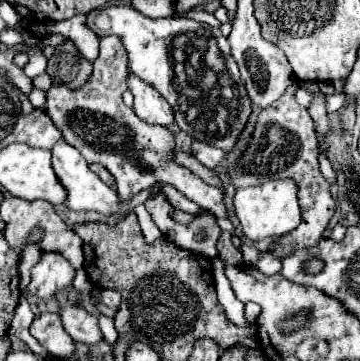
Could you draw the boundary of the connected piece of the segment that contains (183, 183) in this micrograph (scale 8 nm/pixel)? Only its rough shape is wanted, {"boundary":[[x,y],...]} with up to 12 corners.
{"boundary":[[100,39],[80,89],[52,85],[46,113],[120,199],[170,183],[226,217],[222,191],[174,161],[170,129],[122,93],[128,59]]}

